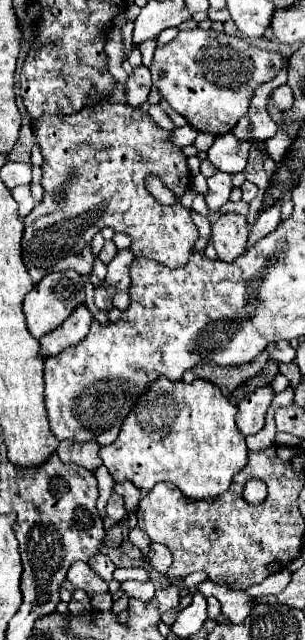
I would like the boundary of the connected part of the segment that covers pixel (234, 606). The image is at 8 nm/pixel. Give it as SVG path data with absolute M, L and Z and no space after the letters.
M211 581L201 583L199 585L199 593L203 593L205 597L209 597L209 595L217 597L221 601L223 617L229 623L243 623L243 619L251 613L253 605L255 605L255 599L249 597L247 593L243 593L243 591L231 591L227 587L211 583Z

